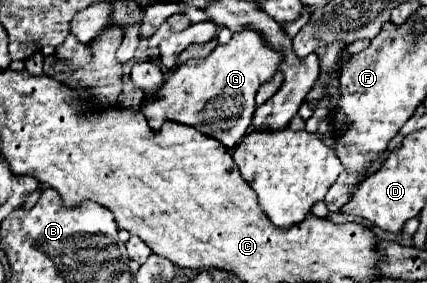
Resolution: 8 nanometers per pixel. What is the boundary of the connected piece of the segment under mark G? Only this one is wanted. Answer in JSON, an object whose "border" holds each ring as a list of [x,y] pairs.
{"border":[[[243,28],[233,34],[229,44],[217,44],[209,56],[191,58],[171,72],[159,90],[159,96],[147,100],[141,106],[141,112],[153,130],[159,130],[165,120],[173,120],[195,126],[199,132],[233,148],[251,126],[259,86],[277,72],[281,60],[283,54],[267,46],[261,32]]]}

